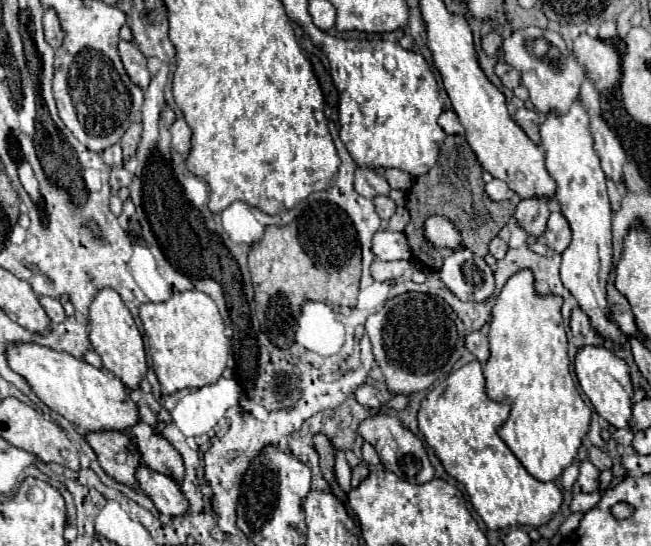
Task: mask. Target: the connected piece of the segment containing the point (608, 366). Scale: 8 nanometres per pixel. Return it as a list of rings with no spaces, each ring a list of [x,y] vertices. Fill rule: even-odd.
[[[585,345],[579,347],[575,353],[575,375],[579,379],[579,385],[583,393],[593,403],[595,411],[607,419],[617,429],[629,429],[629,415],[631,415],[631,379],[629,379],[629,367],[625,361],[621,361],[617,355],[613,355],[605,347]]]

